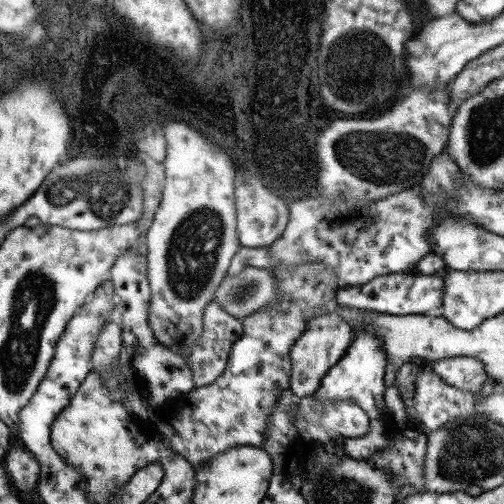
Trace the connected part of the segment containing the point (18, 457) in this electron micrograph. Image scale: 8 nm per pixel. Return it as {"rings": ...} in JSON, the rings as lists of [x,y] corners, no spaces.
{"rings":[[[12,448],[7,452],[2,464],[15,488],[25,493],[37,488],[41,467],[34,454],[28,449]]]}

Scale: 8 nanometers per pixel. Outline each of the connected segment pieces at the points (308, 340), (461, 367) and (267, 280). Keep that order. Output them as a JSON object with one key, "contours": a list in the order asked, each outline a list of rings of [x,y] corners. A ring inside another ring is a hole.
{"contours":[[[[336,313],[322,314],[304,325],[302,336],[290,348],[290,359],[292,359],[290,388],[298,400],[313,396],[320,387],[324,375],[346,354],[354,334],[353,327]]],[[[471,356],[450,357],[427,364],[446,383],[458,389],[478,393],[488,380],[484,363]]],[[[244,267],[236,276],[226,276],[220,281],[214,293],[214,302],[238,319],[262,310],[272,308],[278,300],[278,283],[272,270]]]]}

